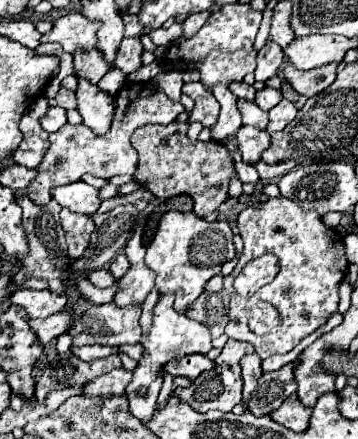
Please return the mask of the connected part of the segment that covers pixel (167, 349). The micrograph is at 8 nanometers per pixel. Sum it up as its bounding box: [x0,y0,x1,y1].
[126,293,212,423]

